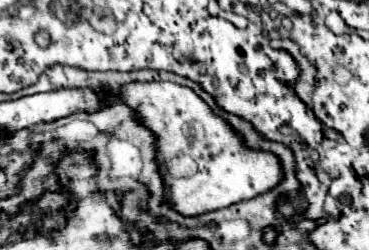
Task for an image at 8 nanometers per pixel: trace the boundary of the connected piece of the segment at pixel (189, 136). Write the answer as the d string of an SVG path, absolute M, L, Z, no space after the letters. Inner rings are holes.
M133 82L123 86L119 96L137 112L141 122L157 134L157 160L161 168L165 160L173 160L179 154L187 154L199 164L197 174L185 176L185 182L181 182L181 178L165 178L167 196L173 198L173 206L181 214L195 216L255 198L273 190L283 180L281 160L273 152L245 146L245 140L231 124L213 114L205 100L191 88L173 82Z

